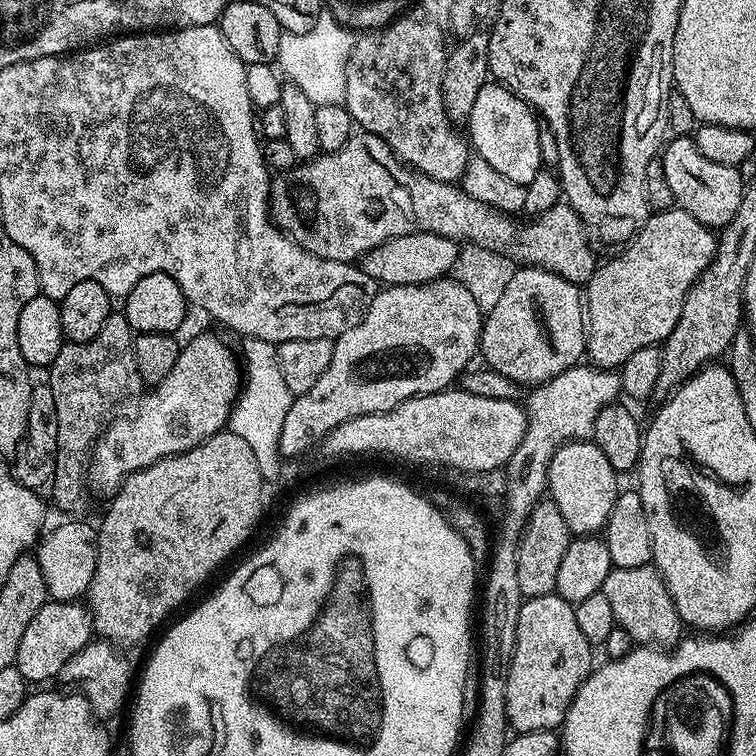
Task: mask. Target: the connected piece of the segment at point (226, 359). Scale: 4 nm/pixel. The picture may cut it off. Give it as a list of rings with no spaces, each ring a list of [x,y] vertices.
[[[196,336],[189,344],[185,343],[178,354],[178,362],[174,362],[174,370],[170,370],[170,374],[166,374],[166,378],[155,384],[148,393],[145,391],[137,395],[134,400],[136,405],[125,416],[118,417],[116,421],[113,419],[92,445],[86,477],[91,491],[93,488],[98,495],[111,498],[131,472],[137,472],[162,458],[176,456],[206,442],[227,425],[228,415],[240,397],[241,387],[241,361],[237,353],[235,356],[218,337]]]

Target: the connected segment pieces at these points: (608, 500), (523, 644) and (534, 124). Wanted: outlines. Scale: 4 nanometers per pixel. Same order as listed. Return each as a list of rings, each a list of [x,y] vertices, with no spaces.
[[[574,440],[564,444],[553,454],[548,467],[546,492],[550,503],[562,510],[562,518],[566,518],[569,532],[576,536],[590,536],[603,529],[610,518],[610,510],[614,510],[618,495],[616,480],[618,473],[596,444],[588,440]]]
[[[529,596],[521,603],[518,610],[518,626],[514,654],[506,682],[506,714],[508,723],[517,733],[547,732],[563,725],[564,716],[576,697],[576,691],[582,686],[588,673],[593,671],[593,645],[586,642],[582,629],[578,627],[576,609],[567,604],[561,596]]]
[[[495,82],[484,84],[482,90],[478,90],[478,98],[474,98],[474,107],[466,118],[467,124],[468,132],[466,128],[466,136],[474,149],[475,155],[486,158],[486,162],[490,162],[490,166],[494,166],[494,170],[498,170],[498,174],[510,178],[510,182],[518,182],[525,186],[534,182],[536,175],[542,171],[540,151],[538,150],[538,134],[542,124],[537,113],[529,108],[525,100],[515,96],[503,84]]]

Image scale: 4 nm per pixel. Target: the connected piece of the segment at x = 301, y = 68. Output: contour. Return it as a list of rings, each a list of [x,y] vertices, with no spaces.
[[[321,11],[314,30],[306,34],[284,32],[280,37],[278,68],[291,83],[297,84],[317,106],[321,104],[343,104],[346,94],[346,72],[352,53],[354,36],[343,24],[337,22],[331,11]]]

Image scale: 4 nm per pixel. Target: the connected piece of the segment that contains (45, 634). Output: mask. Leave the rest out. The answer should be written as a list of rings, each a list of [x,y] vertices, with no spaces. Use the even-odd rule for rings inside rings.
[[[52,600],[44,604],[38,614],[34,614],[30,626],[26,626],[26,634],[22,634],[22,642],[18,645],[15,667],[25,680],[56,680],[62,666],[78,654],[94,636],[92,613],[83,603],[74,600]]]

